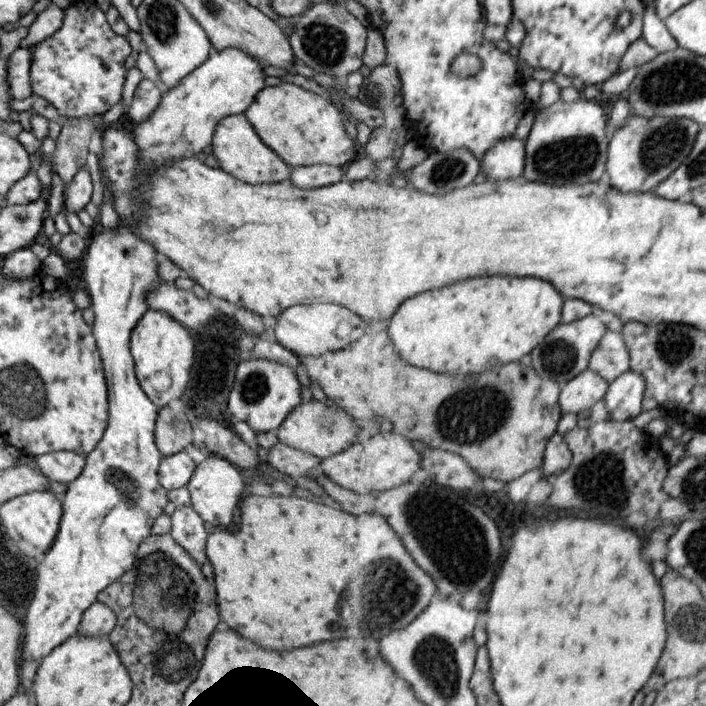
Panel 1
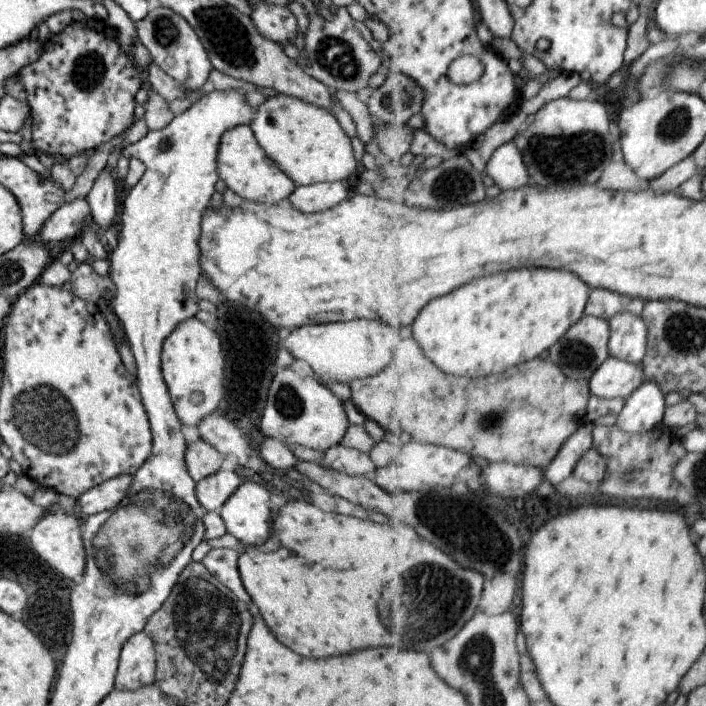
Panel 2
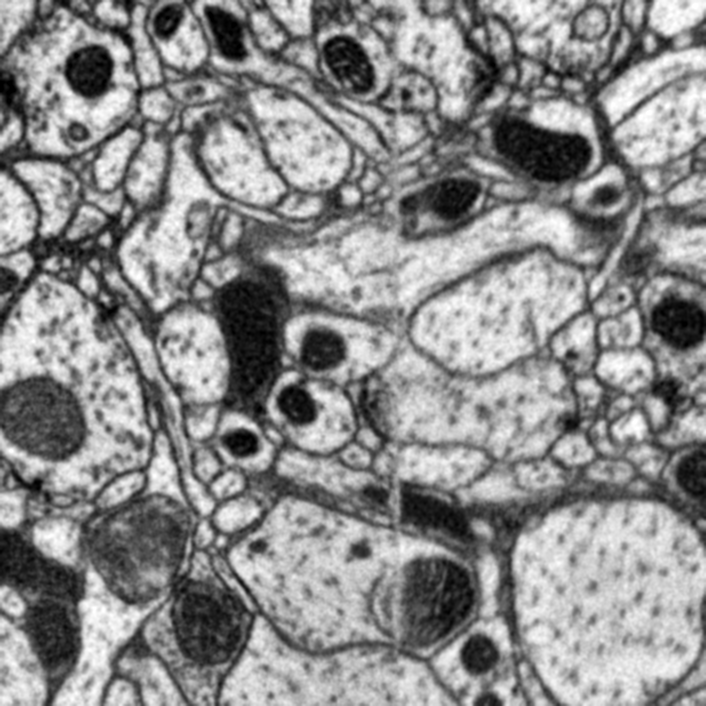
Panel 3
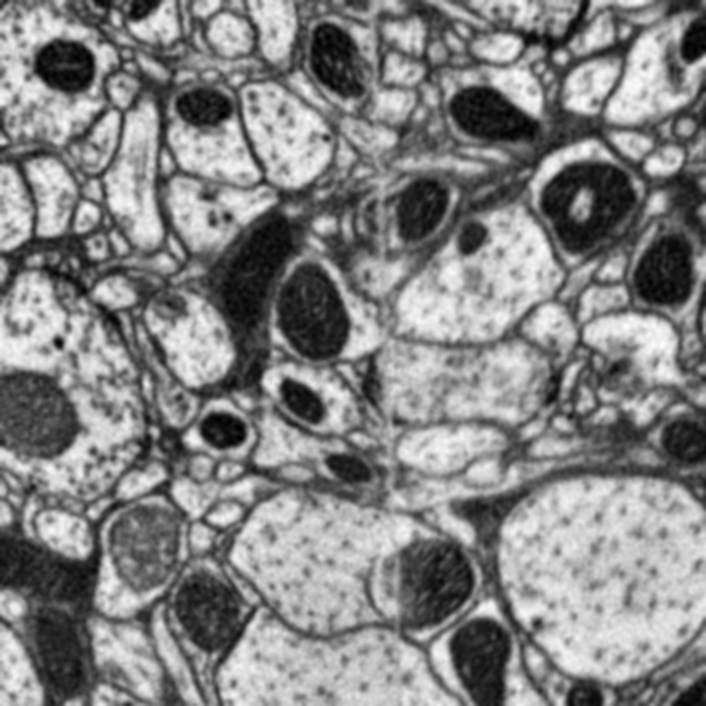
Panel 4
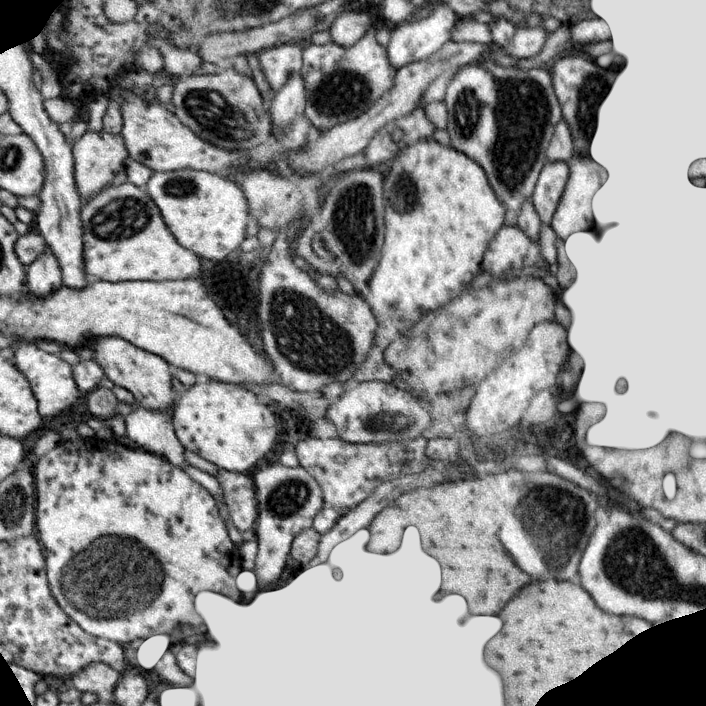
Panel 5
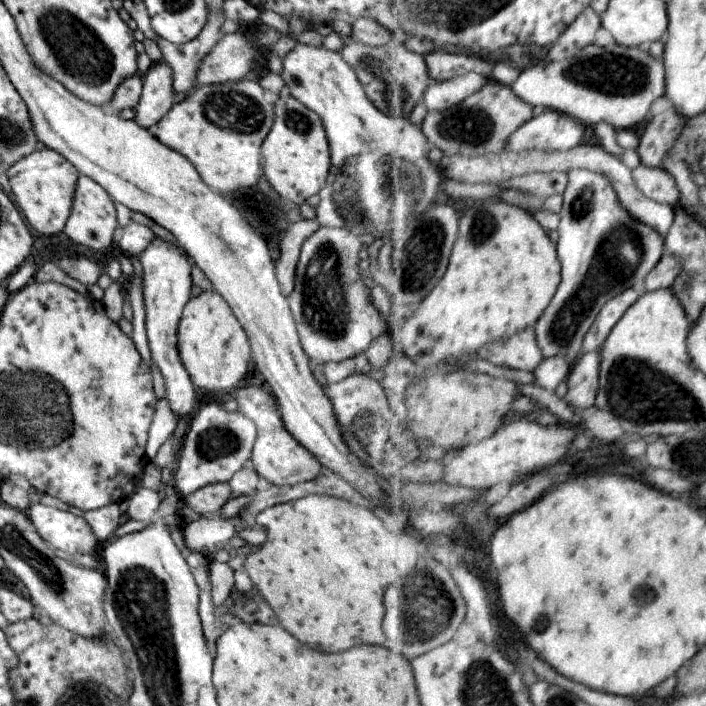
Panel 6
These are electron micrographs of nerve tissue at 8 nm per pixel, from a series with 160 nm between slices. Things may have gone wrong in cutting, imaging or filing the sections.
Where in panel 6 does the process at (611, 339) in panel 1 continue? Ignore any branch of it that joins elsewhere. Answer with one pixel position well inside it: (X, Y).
(595, 339)

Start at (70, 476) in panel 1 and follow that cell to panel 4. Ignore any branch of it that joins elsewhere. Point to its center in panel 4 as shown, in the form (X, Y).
(145, 478)

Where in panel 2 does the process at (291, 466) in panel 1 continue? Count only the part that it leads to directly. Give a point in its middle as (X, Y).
(351, 462)

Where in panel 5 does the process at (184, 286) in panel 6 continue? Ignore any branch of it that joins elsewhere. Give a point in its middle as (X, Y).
(145, 376)

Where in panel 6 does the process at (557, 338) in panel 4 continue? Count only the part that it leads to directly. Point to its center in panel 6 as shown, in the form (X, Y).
(524, 353)

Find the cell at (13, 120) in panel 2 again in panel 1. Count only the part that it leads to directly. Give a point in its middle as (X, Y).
(18, 66)

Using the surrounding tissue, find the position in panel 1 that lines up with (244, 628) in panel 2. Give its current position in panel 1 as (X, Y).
(201, 609)

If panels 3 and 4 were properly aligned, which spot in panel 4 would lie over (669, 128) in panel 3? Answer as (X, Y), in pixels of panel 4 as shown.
(649, 100)

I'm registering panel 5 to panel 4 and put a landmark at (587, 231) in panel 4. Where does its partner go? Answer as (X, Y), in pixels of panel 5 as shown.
(510, 137)

